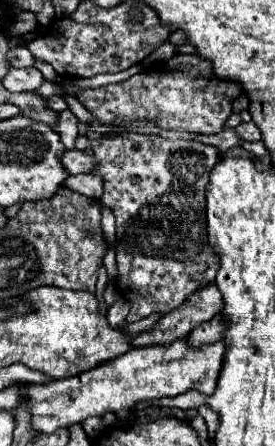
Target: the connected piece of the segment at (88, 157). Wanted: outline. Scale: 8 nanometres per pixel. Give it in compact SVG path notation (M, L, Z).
M72 149L66 151L62 157L64 167L68 169L70 175L78 175L78 173L92 173L96 169L96 157L94 153L86 153L80 149Z

